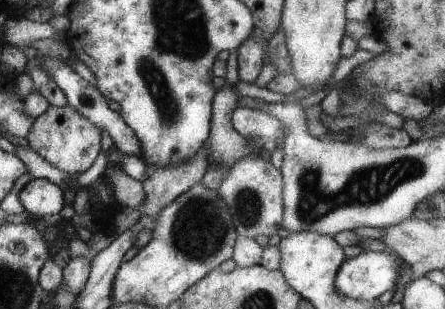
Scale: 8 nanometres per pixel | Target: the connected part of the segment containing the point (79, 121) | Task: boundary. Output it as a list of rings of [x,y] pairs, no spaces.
[[[68,104],[62,107],[48,106],[36,119],[33,119],[31,130],[25,137],[32,148],[42,159],[56,166],[67,174],[79,174],[92,165],[98,153],[98,129],[81,116]]]

